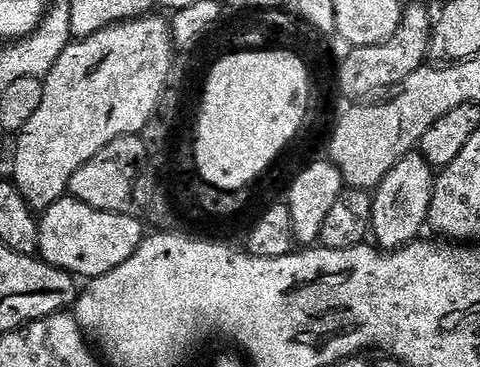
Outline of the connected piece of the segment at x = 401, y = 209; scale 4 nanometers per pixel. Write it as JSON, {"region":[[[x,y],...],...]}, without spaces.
{"region":[[[411,153],[404,156],[388,174],[382,178],[373,192],[374,222],[372,235],[379,248],[396,251],[399,247],[405,247],[407,243],[413,243],[418,235],[427,226],[430,217],[430,206],[434,197],[435,168],[430,166],[420,153]]]}

